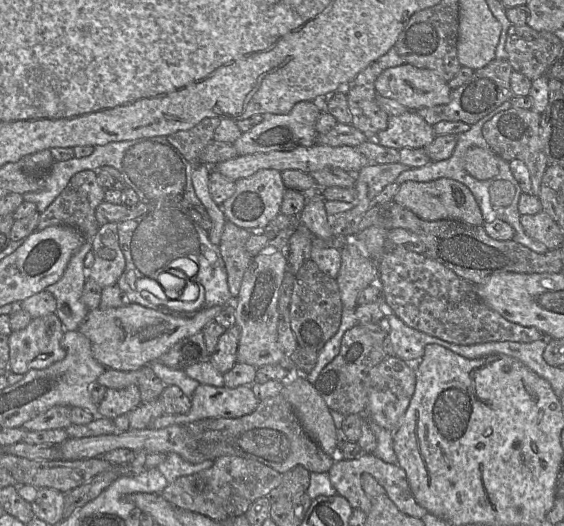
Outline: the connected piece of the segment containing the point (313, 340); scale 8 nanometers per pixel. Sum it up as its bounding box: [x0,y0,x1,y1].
[289,259,343,352]

